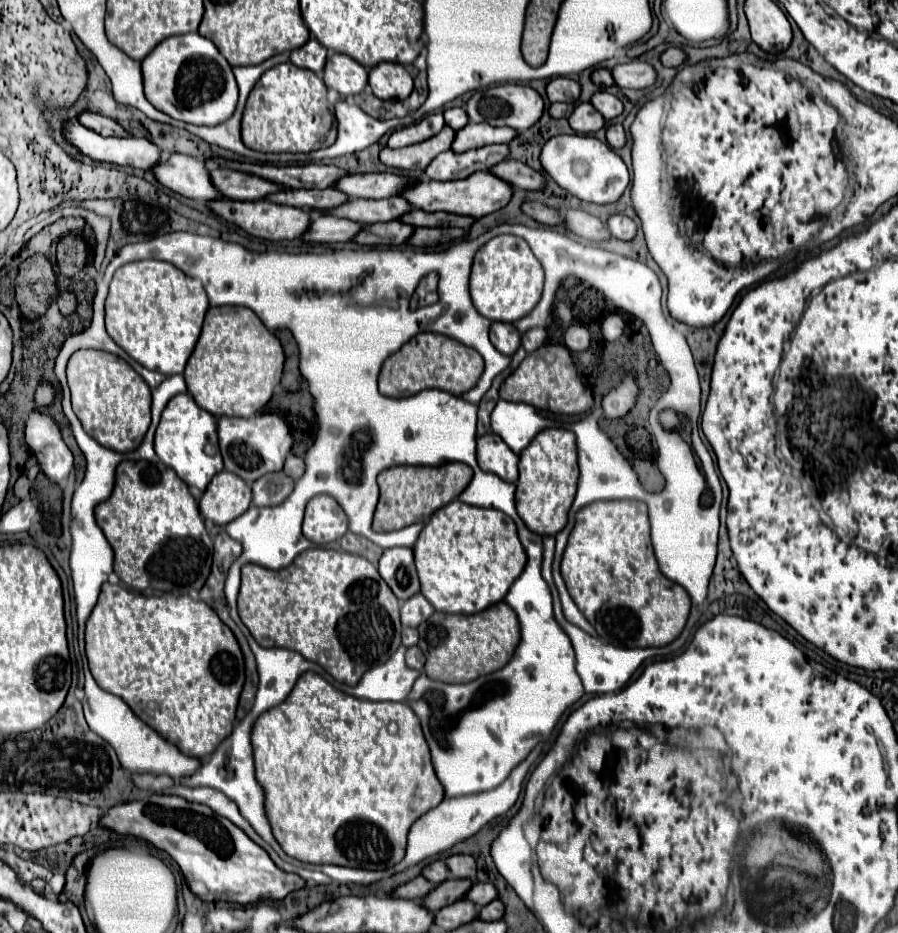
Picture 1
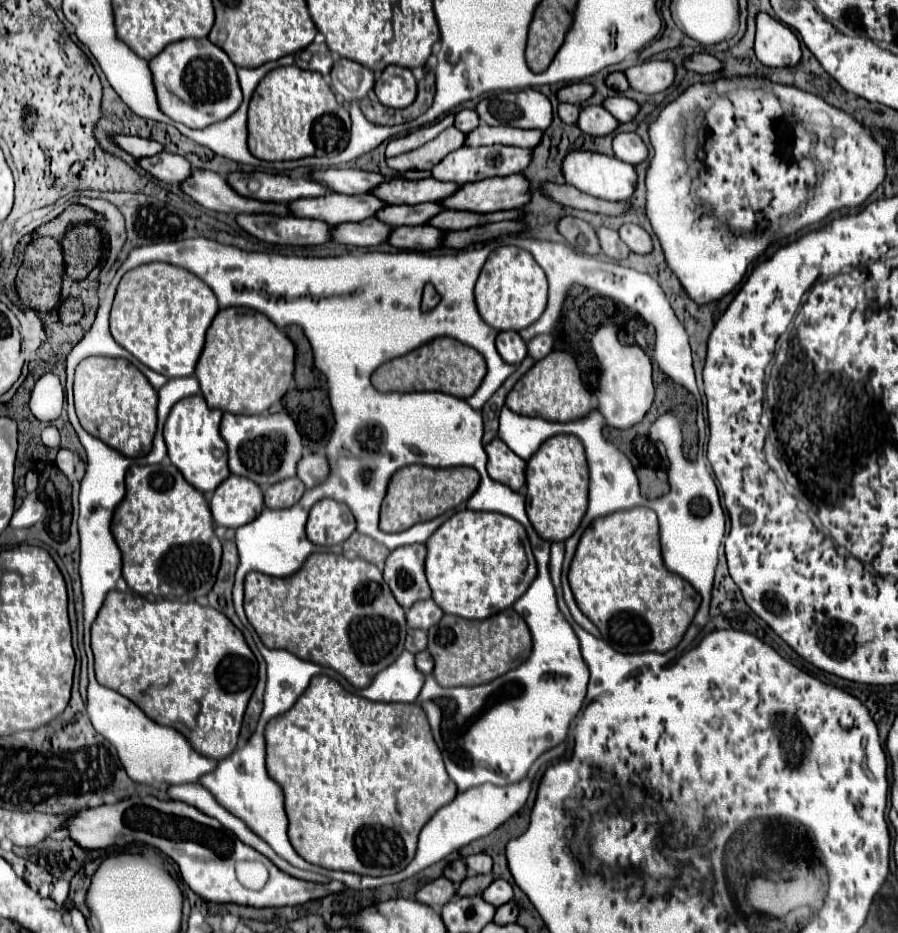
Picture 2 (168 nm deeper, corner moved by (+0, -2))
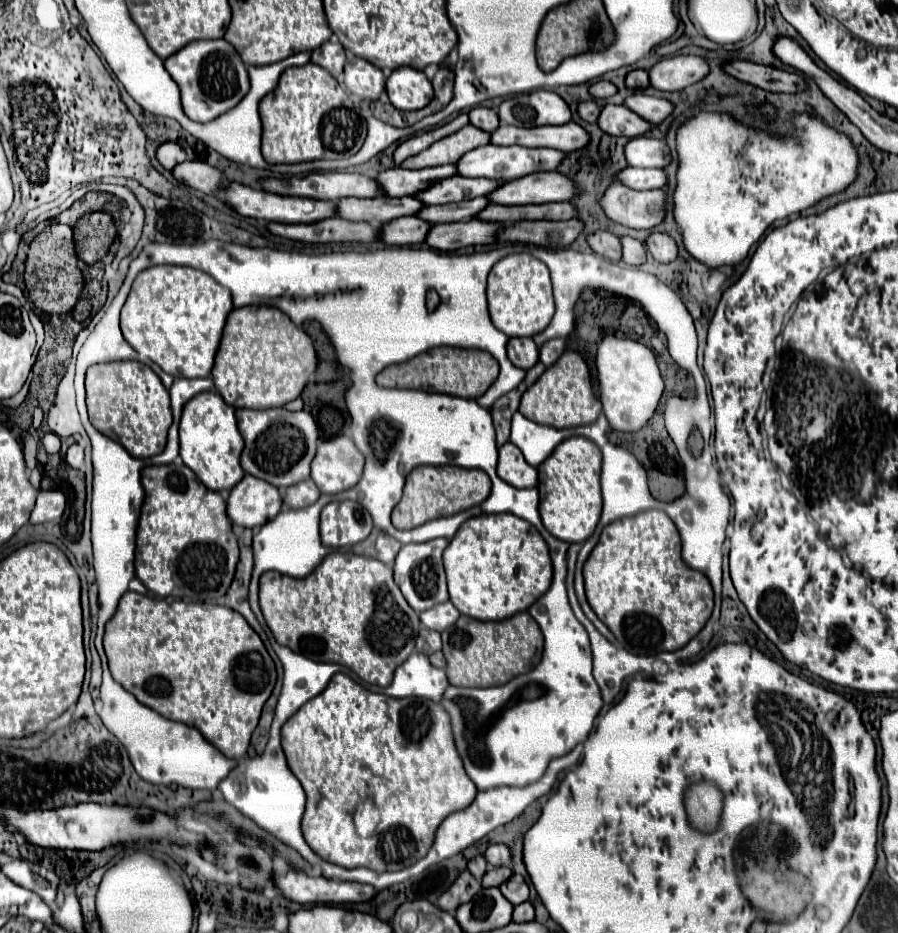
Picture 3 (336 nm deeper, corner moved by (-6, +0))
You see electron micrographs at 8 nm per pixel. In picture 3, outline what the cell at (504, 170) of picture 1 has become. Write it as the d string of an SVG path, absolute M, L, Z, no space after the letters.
M614 184L600 198L600 208L610 220L622 226L650 230L664 218L664 192L662 190L638 192Z

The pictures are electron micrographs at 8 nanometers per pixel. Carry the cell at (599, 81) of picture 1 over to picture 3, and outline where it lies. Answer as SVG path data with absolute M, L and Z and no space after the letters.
M632 70L626 74L626 86L630 90L644 90L648 86L648 72L646 70Z

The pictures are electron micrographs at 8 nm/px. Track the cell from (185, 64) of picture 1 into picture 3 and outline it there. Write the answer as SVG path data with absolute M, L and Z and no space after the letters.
M194 40L178 54L164 60L164 66L182 94L182 110L194 122L210 122L232 110L248 92L248 74L240 54L226 40Z

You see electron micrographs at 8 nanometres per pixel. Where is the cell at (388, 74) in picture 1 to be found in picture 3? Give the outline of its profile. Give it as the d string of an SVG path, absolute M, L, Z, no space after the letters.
M400 66L386 80L386 92L398 110L420 110L424 108L434 92L432 84L422 70Z

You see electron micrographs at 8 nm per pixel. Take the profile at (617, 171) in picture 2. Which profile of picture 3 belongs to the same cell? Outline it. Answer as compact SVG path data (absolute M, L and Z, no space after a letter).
M626 166L626 170L618 174L618 182L634 190L650 190L650 188L662 188L666 184L666 174L662 170Z

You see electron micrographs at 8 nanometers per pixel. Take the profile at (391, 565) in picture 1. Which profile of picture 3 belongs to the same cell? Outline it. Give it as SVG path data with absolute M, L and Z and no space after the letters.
M434 538L422 544L406 544L402 546L402 550L398 552L394 560L394 582L400 586L404 598L418 614L448 600L446 576L442 568L442 552L446 544L448 544L446 538Z

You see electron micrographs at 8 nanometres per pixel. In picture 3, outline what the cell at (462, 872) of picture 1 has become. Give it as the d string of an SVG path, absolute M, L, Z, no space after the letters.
M492 844L486 848L484 858L486 858L488 866L506 866L506 864L510 864L510 850L504 844Z

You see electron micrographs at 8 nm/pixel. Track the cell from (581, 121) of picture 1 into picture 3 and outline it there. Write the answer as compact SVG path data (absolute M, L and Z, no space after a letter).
M604 106L600 116L598 116L598 126L602 132L610 134L610 136L626 136L626 138L634 138L640 136L644 132L650 130L650 122L638 118L638 114L634 114L630 108L626 106Z

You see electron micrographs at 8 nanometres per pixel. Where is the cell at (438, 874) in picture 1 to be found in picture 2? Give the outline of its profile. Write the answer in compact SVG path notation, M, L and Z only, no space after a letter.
M456 860L456 862L452 862L450 866L446 866L446 870L444 870L444 876L448 878L448 880L452 880L456 886L468 876L468 868L466 868L466 862L464 860Z

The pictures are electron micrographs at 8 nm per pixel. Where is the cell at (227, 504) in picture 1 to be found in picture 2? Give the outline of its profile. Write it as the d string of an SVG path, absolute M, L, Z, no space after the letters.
M228 476L214 492L210 510L214 522L226 528L240 528L252 522L264 508L264 494L256 482L244 476Z

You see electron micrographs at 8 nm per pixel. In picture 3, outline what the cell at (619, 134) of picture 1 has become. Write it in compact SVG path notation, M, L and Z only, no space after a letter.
M650 136L630 138L626 144L626 162L638 168L664 168L670 162L670 150L662 140Z

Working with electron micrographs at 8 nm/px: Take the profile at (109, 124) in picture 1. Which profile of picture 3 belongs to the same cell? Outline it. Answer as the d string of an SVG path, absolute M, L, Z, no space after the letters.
M164 142L156 148L156 158L166 170L172 170L178 162L186 160L186 154L184 154L182 146L178 146L176 142Z

